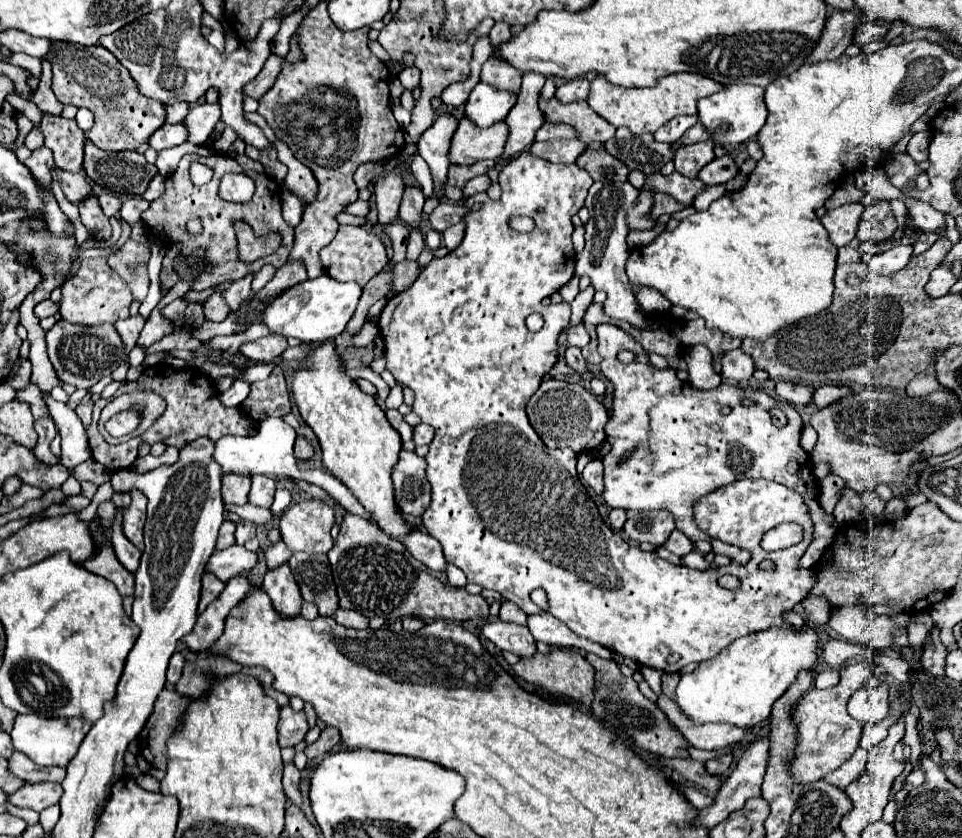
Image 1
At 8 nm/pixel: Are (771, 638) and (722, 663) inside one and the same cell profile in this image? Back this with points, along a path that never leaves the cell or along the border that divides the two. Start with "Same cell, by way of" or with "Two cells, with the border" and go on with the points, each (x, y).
Same cell, by way of (746, 652)

